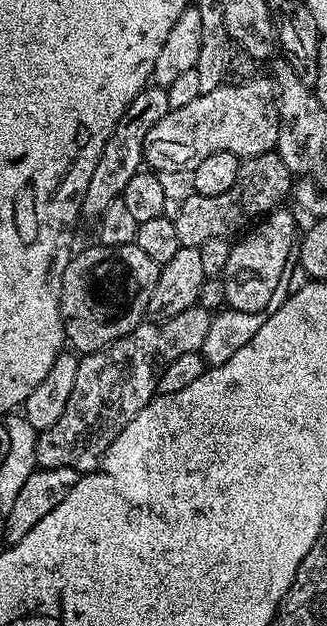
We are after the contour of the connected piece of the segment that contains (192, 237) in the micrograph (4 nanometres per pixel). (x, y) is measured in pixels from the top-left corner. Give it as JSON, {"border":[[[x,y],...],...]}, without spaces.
{"border":[[[278,151],[251,156],[239,163],[238,177],[236,182],[232,182],[232,190],[224,190],[224,194],[215,196],[195,194],[188,198],[188,202],[184,202],[184,206],[180,206],[180,210],[172,218],[176,234],[184,248],[199,248],[208,238],[237,237],[259,218],[269,216],[291,192],[292,174],[288,166],[284,166]]]}

